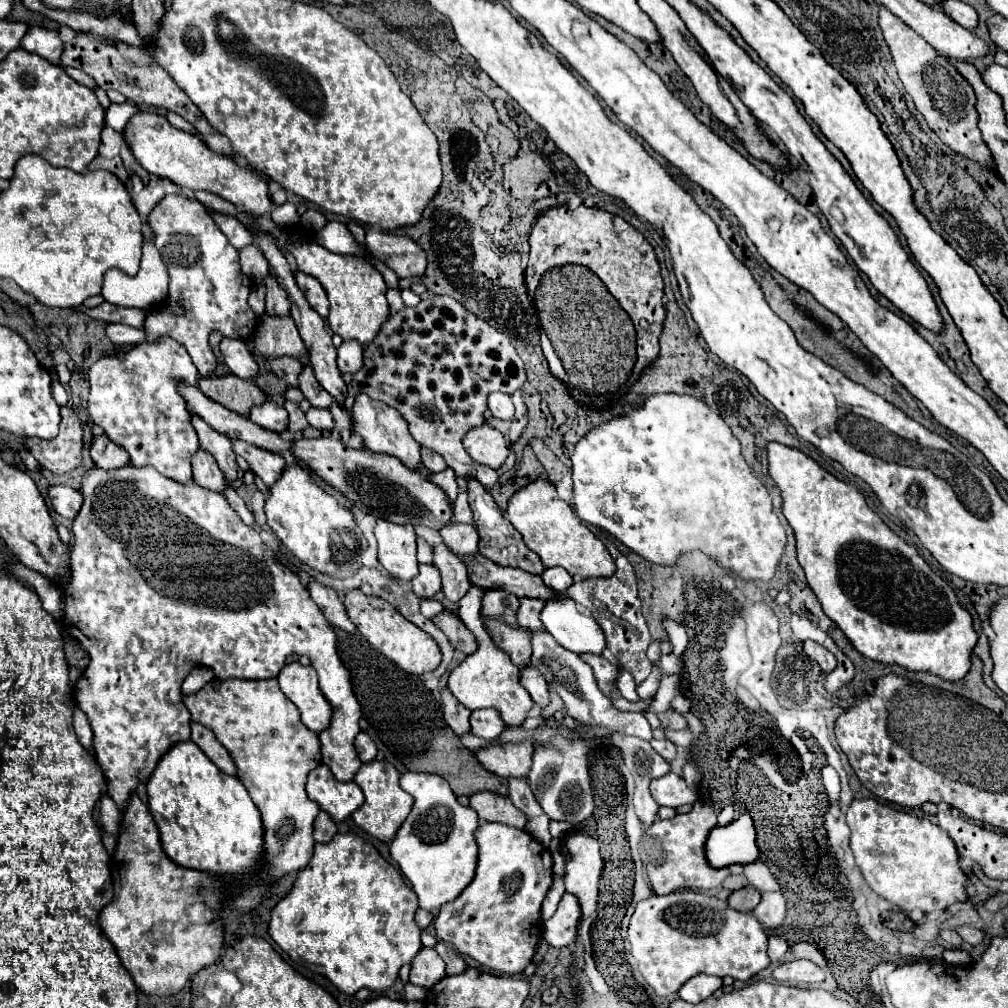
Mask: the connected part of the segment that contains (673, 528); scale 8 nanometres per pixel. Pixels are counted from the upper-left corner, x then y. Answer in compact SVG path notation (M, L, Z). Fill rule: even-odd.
M657 394L647 398L647 402L629 412L623 418L615 418L609 420L597 428L593 428L583 440L577 442L575 452L571 456L571 470L573 470L573 494L575 494L575 508L577 508L577 516L583 522L589 522L597 528L607 530L609 534L613 534L617 540L621 540L627 548L631 548L633 552L637 552L639 556L643 556L645 560L651 560L655 564L661 566L673 566L675 560L679 558L679 554L689 552L689 550L703 550L705 554L713 556L719 560L719 564L723 568L729 568L733 574L745 578L745 580L771 580L775 574L775 566L779 564L779 558L783 554L787 536L785 536L785 528L779 524L777 516L773 514L773 506L771 506L771 498L767 494L767 488L751 474L745 458L741 456L741 448L737 438L733 436L731 428L723 422L723 418L719 414L715 414L703 400L695 400L693 396L679 396L679 394Z

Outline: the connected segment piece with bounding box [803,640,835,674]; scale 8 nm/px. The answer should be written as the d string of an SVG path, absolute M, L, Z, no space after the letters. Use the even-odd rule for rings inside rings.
M807 640L807 642L803 644L803 648L805 648L805 654L807 654L809 658L813 658L813 660L821 666L823 674L831 674L831 672L835 670L835 656L833 656L827 648L823 648L821 644L811 642L811 640Z

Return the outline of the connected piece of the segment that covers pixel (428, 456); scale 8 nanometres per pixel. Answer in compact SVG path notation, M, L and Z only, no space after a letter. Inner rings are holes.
M423 448L423 450L421 450L421 460L423 460L423 466L425 466L431 474L441 472L441 470L447 468L443 456L439 456L435 450L429 450L429 448Z

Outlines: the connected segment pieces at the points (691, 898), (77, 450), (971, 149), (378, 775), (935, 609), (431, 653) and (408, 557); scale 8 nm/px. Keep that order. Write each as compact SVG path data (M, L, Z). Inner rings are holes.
M685 890L665 896L653 894L639 902L628 925L625 948L631 964L639 968L657 996L671 996L695 974L731 976L747 982L769 966L767 942L765 928L751 912L737 912L725 900Z
M63 406L61 428L59 428L57 438L53 440L25 438L25 444L43 468L55 474L63 474L63 472L77 468L81 462L83 428L81 428L77 414L71 408Z
M879 6L879 26L883 30L883 38L891 48L893 62L897 66L899 78L907 90L907 94L913 98L917 110L925 116L931 130L937 132L937 136L955 152L991 168L991 154L987 146L981 140L981 132L977 128L977 112L975 112L975 94L973 88L967 84L967 80L947 62L943 56L931 48L917 32L911 32L903 20L897 16L891 16L887 8Z
M371 760L371 762L363 764L359 768L359 772L355 774L355 784L359 784L359 788L363 790L365 802L353 814L353 822L363 832L367 832L383 842L393 840L395 832L399 830L399 826L403 824L403 820L407 818L407 814L411 812L411 806L413 806L413 798L401 788L399 780L401 780L401 772L387 760Z
M771 442L767 444L767 456L769 456L769 474L771 478L775 480L777 488L781 490L781 498L783 498L783 516L787 518L789 526L793 528L795 532L795 540L797 540L797 560L801 564L801 568L805 570L805 576L807 576L807 582L811 586L811 590L815 592L815 596L819 598L821 606L823 606L823 612L843 630L843 634L849 638L849 642L853 644L853 648L863 654L865 658L869 660L875 660L875 662L881 662L881 664L897 664L897 666L903 666L905 670L909 672L931 672L943 680L949 680L949 682L955 682L955 680L961 680L969 668L971 668L971 656L973 656L973 648L977 644L977 634L975 634L975 628L973 628L973 618L969 614L969 610L959 602L955 590L943 580L939 578L931 568L929 564L917 554L917 550L913 546L909 546L905 540L901 540L865 502L865 498L859 494L859 490L851 484L845 484L841 480L837 480L833 474L825 472L813 458L805 456L803 452L795 450L795 448L789 448L789 446L783 446L783 444L777 444L777 442Z
M351 590L345 594L345 608L351 618L351 622L357 626L357 630L367 638L367 642L381 652L385 658L401 666L409 674L425 674L435 670L441 664L441 652L435 640L427 636L421 628L415 628L409 620L405 620L391 604L387 604L383 598L367 596L361 590Z
M377 520L375 538L379 542L379 562L397 580L413 580L417 576L417 544L413 526L399 526Z

